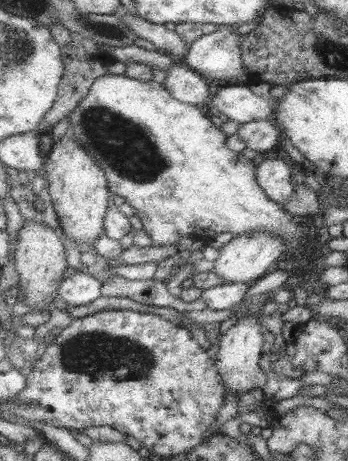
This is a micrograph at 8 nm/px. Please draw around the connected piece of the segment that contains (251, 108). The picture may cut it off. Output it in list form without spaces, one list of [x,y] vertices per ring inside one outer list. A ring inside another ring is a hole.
[[[235,84],[225,86],[212,97],[207,107],[215,108],[229,120],[237,122],[239,125],[253,121],[265,121],[276,119],[276,112],[273,108],[273,99],[266,96],[258,97],[249,89],[247,84]]]

